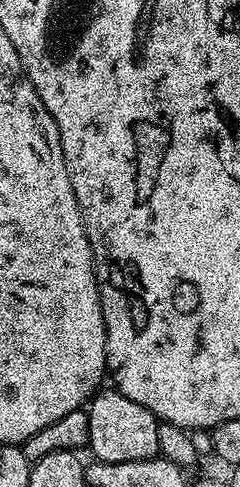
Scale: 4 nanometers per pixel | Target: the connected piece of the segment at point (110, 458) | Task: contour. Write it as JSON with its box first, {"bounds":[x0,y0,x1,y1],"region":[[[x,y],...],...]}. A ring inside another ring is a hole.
{"bounds":[86,389,160,463],"region":[[[117,389],[110,390],[100,390],[86,408],[89,417],[89,451],[95,454],[94,458],[100,463],[128,463],[156,458],[159,455],[157,429],[160,420],[153,413],[149,413],[145,405],[129,401],[129,397],[125,397]]]}

